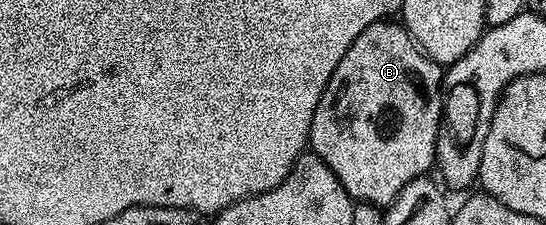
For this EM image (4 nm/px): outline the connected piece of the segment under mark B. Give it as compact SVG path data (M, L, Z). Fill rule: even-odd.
M379 22L368 26L368 30L364 30L364 34L360 34L360 38L356 38L356 42L352 42L352 46L348 46L348 54L344 54L344 58L340 58L340 66L336 66L336 70L332 70L332 78L328 78L328 86L316 106L316 114L312 114L312 126L308 137L309 151L315 152L330 167L332 174L336 174L336 178L340 178L344 190L351 198L364 204L379 206L388 206L400 194L400 190L408 181L427 175L435 167L434 151L436 150L438 128L442 124L444 99L443 65L429 60L426 53L414 43L414 39L401 23L390 23L394 22Z

